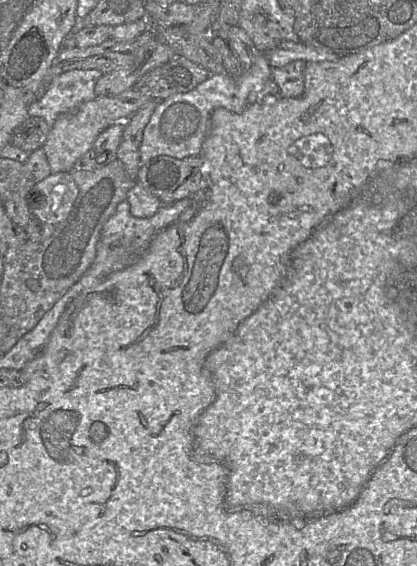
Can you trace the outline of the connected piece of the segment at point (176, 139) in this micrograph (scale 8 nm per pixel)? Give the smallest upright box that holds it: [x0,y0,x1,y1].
[139,52,272,163]

